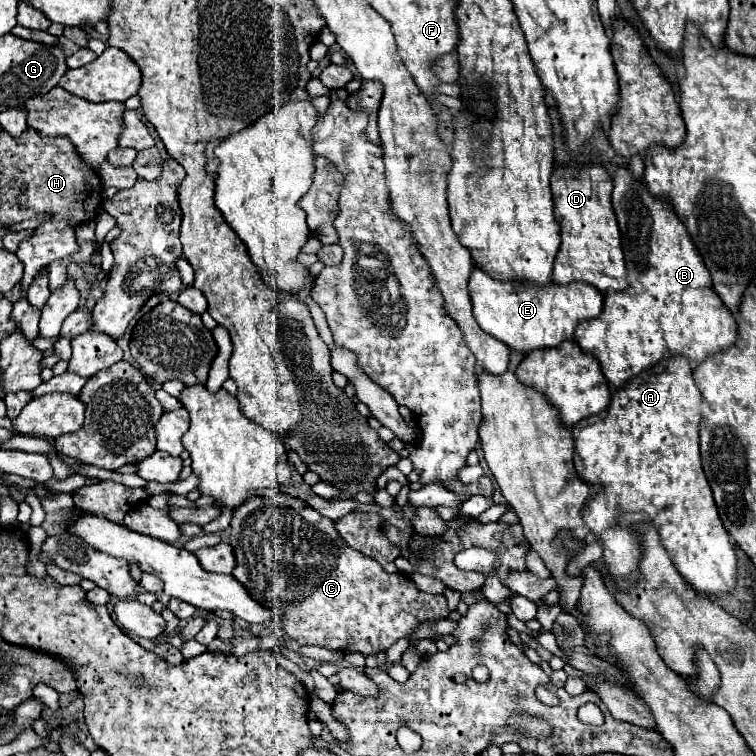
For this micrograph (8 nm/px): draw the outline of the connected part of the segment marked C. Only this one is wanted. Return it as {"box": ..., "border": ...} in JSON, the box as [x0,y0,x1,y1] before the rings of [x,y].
{"box":[231,495,449,657],"border":[[[277,495],[273,499],[269,497],[249,497],[247,501],[243,501],[237,509],[233,509],[233,519],[231,519],[231,547],[233,547],[233,553],[235,553],[235,569],[233,569],[233,577],[249,591],[249,595],[269,607],[269,609],[277,609],[283,613],[283,631],[299,641],[299,645],[319,645],[319,647],[325,647],[325,649],[331,649],[331,651],[345,651],[345,653],[351,653],[351,651],[359,651],[363,657],[367,655],[375,655],[375,653],[381,653],[381,651],[387,651],[395,641],[407,637],[409,633],[413,633],[421,623],[425,623],[427,619],[447,619],[449,617],[449,609],[447,609],[447,599],[443,595],[429,595],[429,593],[423,593],[415,587],[415,583],[403,575],[403,573],[387,573],[381,565],[377,565],[377,561],[373,561],[371,557],[351,549],[343,539],[341,535],[335,531],[335,525],[331,519],[319,515],[315,509],[311,509],[305,501],[301,499],[295,499],[295,497],[289,497],[289,495]]]}

